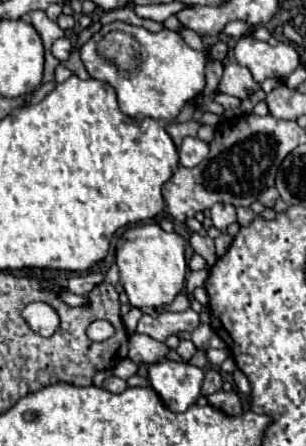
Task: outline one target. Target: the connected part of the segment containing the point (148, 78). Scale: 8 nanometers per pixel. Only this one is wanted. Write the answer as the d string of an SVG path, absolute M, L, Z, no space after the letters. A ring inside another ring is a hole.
M115 21L115 23L103 25L101 31L97 35L93 35L93 39L81 47L81 59L87 67L87 73L93 79L107 81L109 85L115 87L121 111L137 121L151 117L151 119L163 119L163 121L171 123L171 121L175 121L179 111L185 107L185 103L193 101L199 93L203 93L203 87L205 87L207 55L203 51L195 51L195 49L187 47L185 41L181 39L181 35L171 29L161 29L157 33L151 33L145 27L135 27L135 25L129 25L123 21ZM115 29L133 35L141 43L145 57L143 57L143 63L139 69L143 69L143 71L137 71L137 73L123 71L121 73L115 65L105 63L97 55L97 39L101 39L105 33L115 31Z

